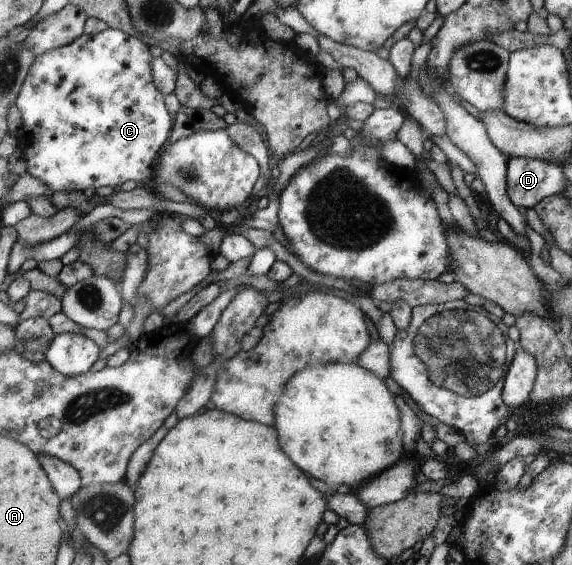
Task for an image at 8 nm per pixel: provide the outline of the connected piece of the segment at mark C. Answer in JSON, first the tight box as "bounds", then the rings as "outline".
{"bounds":[17,27,173,192],"outline":[[[111,27],[94,35],[83,33],[67,46],[48,50],[45,54],[36,56],[36,60],[24,80],[23,90],[20,91],[20,96],[17,99],[17,108],[21,111],[23,120],[22,127],[17,135],[19,137],[19,148],[22,150],[22,158],[27,165],[26,173],[39,178],[43,184],[49,186],[52,192],[63,190],[67,190],[67,192],[71,192],[71,190],[84,191],[89,186],[93,186],[93,188],[111,186],[113,188],[117,184],[121,185],[123,182],[127,182],[127,180],[147,182],[153,176],[153,168],[157,164],[159,150],[167,142],[171,126],[173,126],[171,114],[169,114],[169,110],[165,106],[165,100],[163,100],[165,96],[153,82],[151,70],[153,59],[149,51],[149,45],[141,37],[129,36],[129,33]]]}

